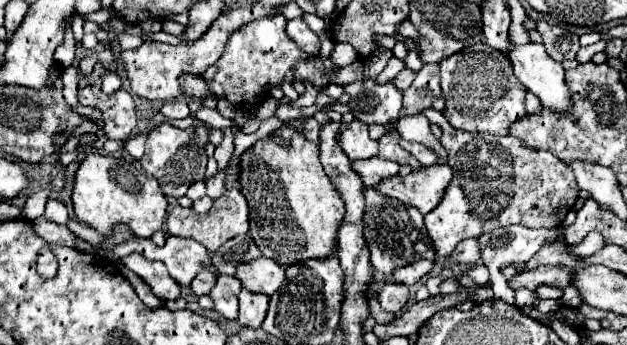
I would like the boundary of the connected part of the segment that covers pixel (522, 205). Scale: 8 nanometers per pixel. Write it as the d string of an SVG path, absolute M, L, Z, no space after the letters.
M426 108L422 114L442 128L444 136L440 142L448 152L448 164L454 172L442 202L424 216L424 226L436 256L450 256L458 242L478 238L510 224L526 228L558 226L574 208L578 184L572 170L568 170L568 166L552 152L534 150L512 136L496 138L490 134L456 130L448 124L442 112L436 112L434 108Z

